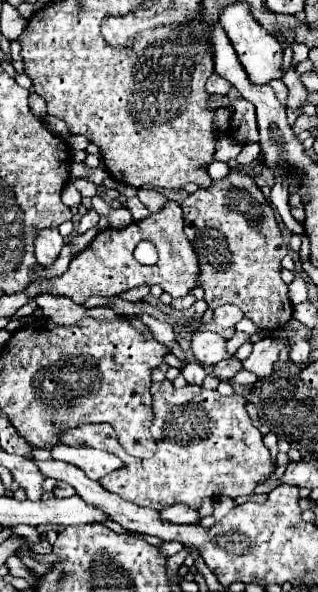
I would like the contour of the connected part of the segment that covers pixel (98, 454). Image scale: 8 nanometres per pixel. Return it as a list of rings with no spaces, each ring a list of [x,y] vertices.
[[[57,444],[51,450],[51,456],[55,460],[61,460],[61,462],[67,462],[67,464],[81,468],[85,472],[85,476],[89,476],[93,480],[99,480],[101,476],[123,466],[123,462],[117,456],[113,456],[105,450],[95,450],[95,448],[85,448],[85,446],[71,448],[65,444]]]

